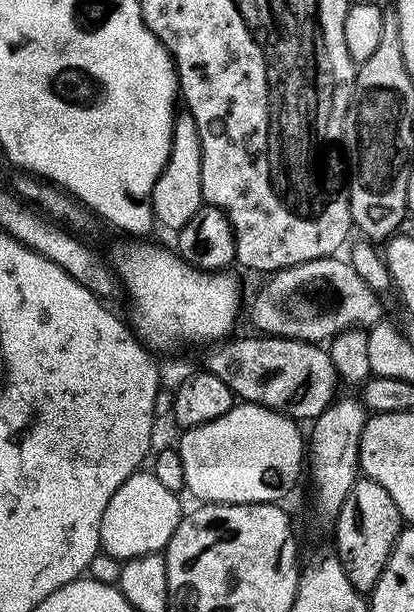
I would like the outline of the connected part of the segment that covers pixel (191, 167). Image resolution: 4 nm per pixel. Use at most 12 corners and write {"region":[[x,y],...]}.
{"region":[[173,121],[169,160],[147,200],[170,233],[203,206],[199,129]]}

